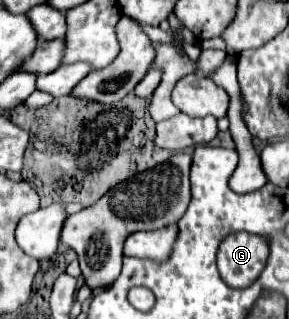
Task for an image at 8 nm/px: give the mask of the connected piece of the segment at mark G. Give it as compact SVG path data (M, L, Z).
M230 233L230 237L224 237L218 249L218 271L228 287L246 289L260 277L266 259L268 259L268 237L256 237L254 233Z

